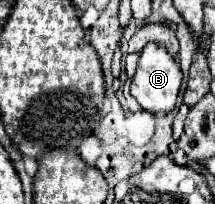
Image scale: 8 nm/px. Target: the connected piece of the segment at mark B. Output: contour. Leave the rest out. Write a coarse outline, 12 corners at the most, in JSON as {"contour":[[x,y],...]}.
{"contour":[[159,43],[141,51],[131,95],[149,113],[175,107],[183,73]]}

